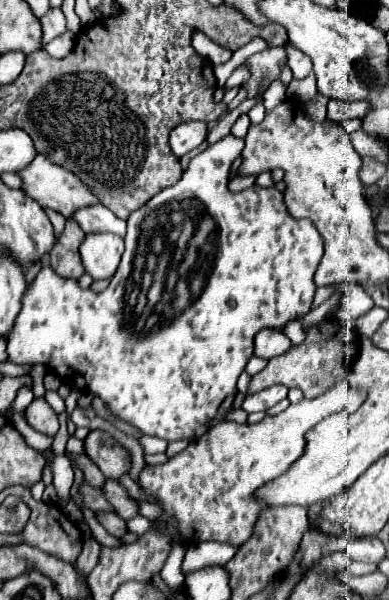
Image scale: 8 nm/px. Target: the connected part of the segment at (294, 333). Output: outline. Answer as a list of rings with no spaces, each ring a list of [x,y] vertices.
[[[299,318],[289,320],[289,322],[283,326],[283,330],[285,330],[285,334],[289,336],[289,340],[291,340],[293,344],[301,344],[301,342],[303,342],[303,326],[301,326],[301,320],[299,320]]]

